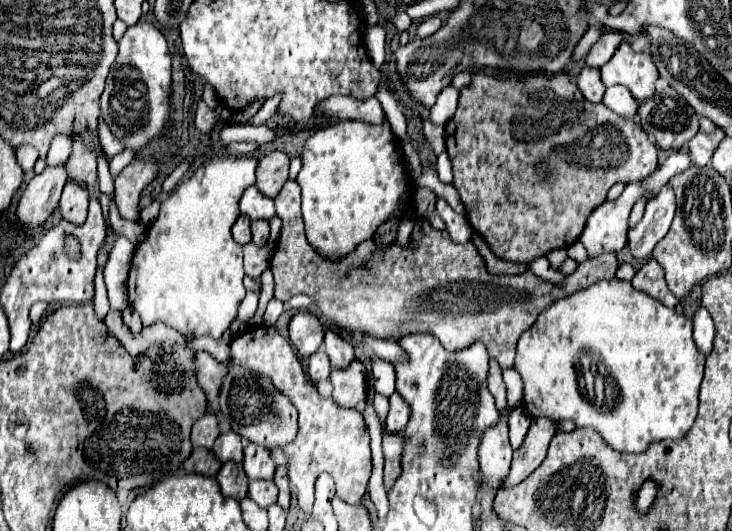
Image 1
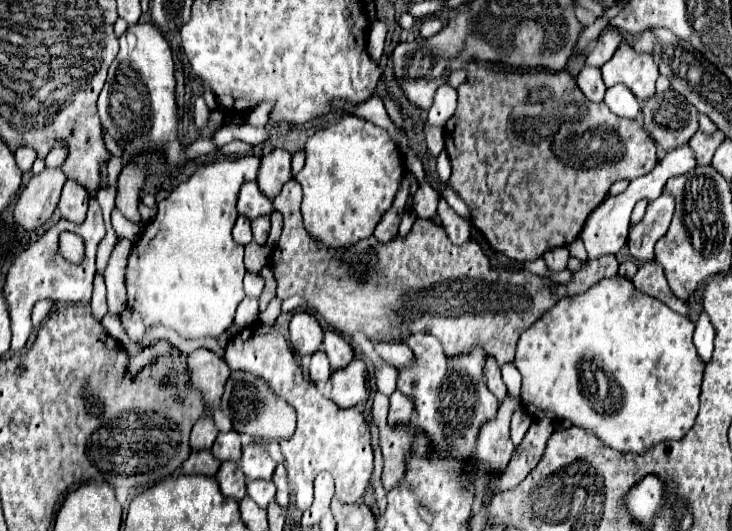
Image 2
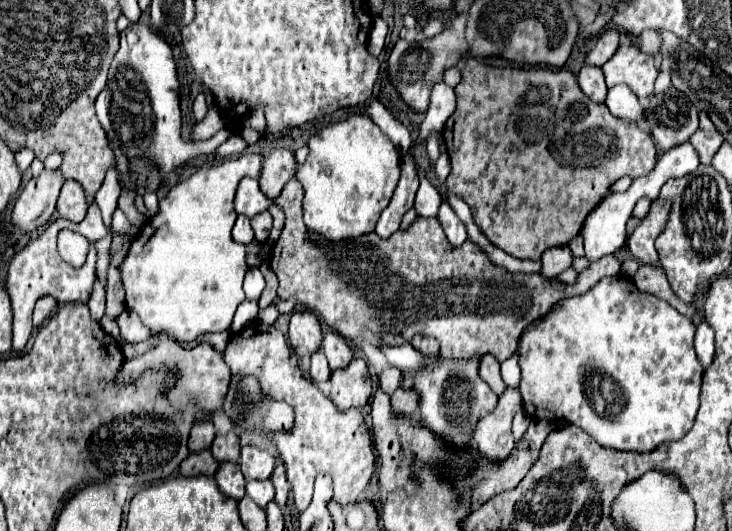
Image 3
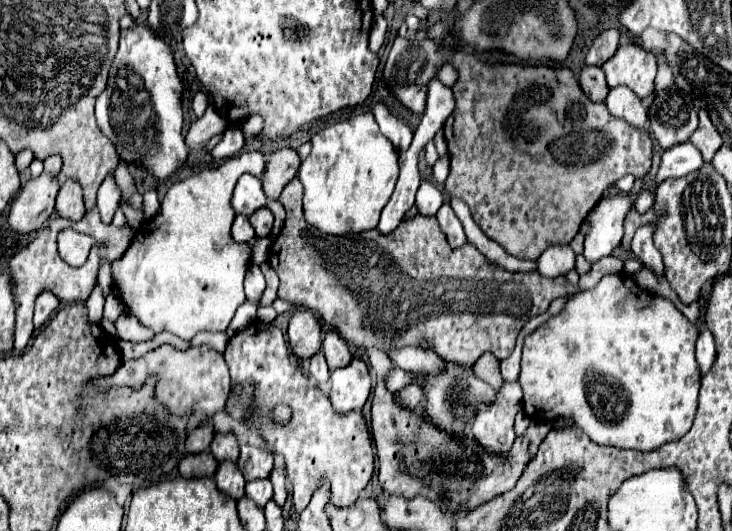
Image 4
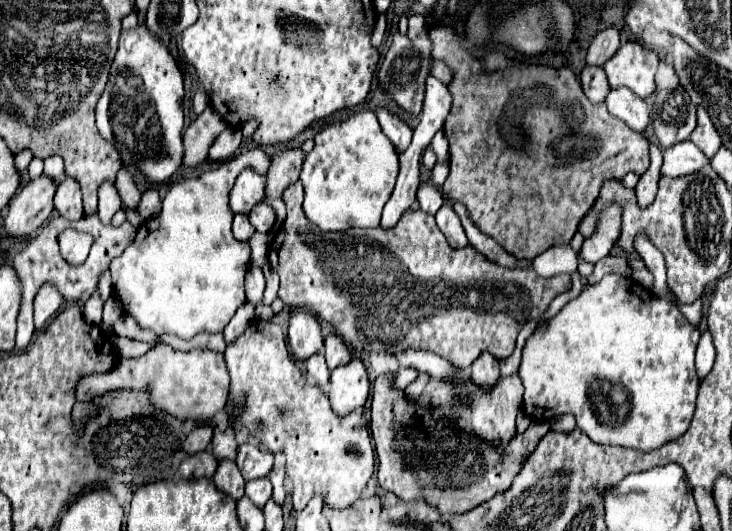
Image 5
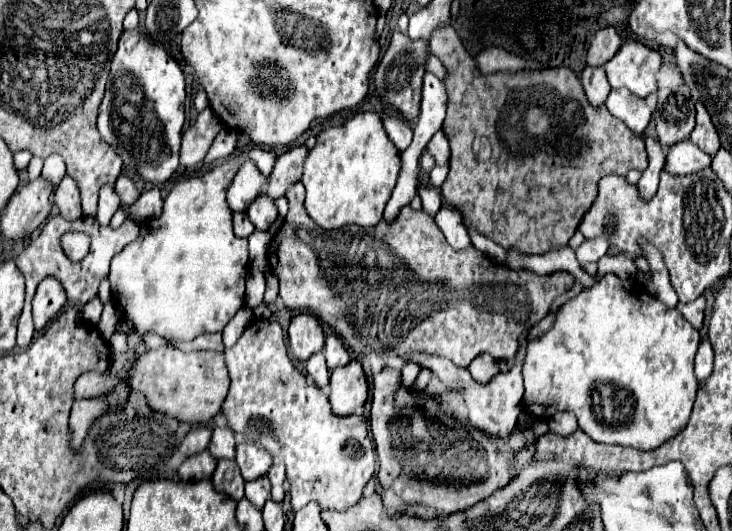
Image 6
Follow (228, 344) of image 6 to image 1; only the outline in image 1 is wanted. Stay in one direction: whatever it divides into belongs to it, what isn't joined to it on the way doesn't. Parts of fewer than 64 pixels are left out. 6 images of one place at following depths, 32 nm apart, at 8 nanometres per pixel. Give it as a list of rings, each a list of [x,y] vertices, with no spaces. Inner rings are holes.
[[[248,292],[246,294],[246,298],[242,300],[242,304],[240,304],[240,308],[238,308],[238,320],[242,322],[242,324],[250,324],[250,320],[254,318],[254,314],[256,314],[256,308],[258,308],[258,294],[252,294],[252,292]]]

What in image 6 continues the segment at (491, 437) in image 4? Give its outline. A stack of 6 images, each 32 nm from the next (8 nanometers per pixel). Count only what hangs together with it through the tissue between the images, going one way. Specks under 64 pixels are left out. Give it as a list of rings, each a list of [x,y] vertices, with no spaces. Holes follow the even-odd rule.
[[[548,312],[548,316],[538,322],[534,328],[530,328],[526,340],[522,342],[522,346],[518,348],[516,352],[516,362],[514,366],[508,370],[508,372],[500,372],[498,376],[494,376],[488,384],[480,384],[476,382],[468,368],[460,368],[456,364],[452,364],[450,360],[444,360],[440,356],[430,356],[430,354],[412,354],[412,356],[404,356],[404,360],[412,360],[412,362],[418,362],[422,368],[430,368],[438,378],[440,382],[446,386],[446,396],[444,396],[444,408],[450,410],[454,416],[458,414],[458,410],[464,410],[464,404],[468,408],[468,416],[470,416],[470,424],[488,432],[488,434],[498,434],[498,436],[508,436],[512,432],[512,428],[516,426],[516,420],[518,420],[518,414],[522,412],[522,392],[524,392],[524,386],[522,386],[522,366],[524,366],[524,358],[526,358],[526,348],[528,348],[528,342],[536,340],[540,334],[548,332],[552,328],[556,320],[556,312]]]

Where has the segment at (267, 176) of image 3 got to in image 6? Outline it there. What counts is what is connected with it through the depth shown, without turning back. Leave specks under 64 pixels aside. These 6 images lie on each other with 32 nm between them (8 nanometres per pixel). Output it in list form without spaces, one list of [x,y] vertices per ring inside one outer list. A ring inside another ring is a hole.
[[[300,144],[278,156],[272,174],[268,176],[268,188],[266,188],[268,196],[280,198],[286,194],[286,188],[300,182],[300,172],[304,168],[304,160],[308,152],[310,150],[304,144]]]

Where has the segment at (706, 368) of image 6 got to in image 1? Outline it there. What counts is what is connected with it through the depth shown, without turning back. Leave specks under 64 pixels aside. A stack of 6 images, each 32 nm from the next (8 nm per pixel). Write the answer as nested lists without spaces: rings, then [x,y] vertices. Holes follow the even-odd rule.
[[[700,308],[694,316],[694,342],[696,348],[702,352],[702,356],[710,356],[712,340],[714,340],[712,318],[708,312],[704,312],[704,308]]]

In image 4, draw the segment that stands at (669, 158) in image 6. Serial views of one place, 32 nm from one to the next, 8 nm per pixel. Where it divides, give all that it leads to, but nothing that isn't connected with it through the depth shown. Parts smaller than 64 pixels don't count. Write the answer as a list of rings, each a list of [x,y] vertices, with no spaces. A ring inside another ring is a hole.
[[[692,142],[676,144],[676,148],[668,148],[662,154],[664,154],[664,158],[662,158],[662,164],[658,168],[658,176],[654,180],[656,186],[666,178],[688,176],[704,164],[704,158],[700,156],[700,150]]]

